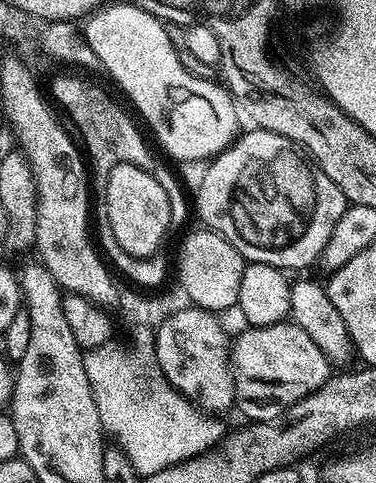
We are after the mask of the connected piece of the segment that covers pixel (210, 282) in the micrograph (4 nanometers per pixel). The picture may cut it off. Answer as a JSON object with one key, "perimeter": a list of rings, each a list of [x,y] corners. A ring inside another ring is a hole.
{"perimeter":[[[200,228],[193,230],[181,242],[181,251],[177,254],[177,264],[175,260],[175,274],[181,281],[181,290],[189,297],[188,301],[199,310],[211,310],[222,312],[221,310],[233,310],[239,300],[239,284],[243,284],[243,272],[247,265],[245,257],[238,252],[233,245],[225,239],[222,234],[216,234],[214,230]]]}

